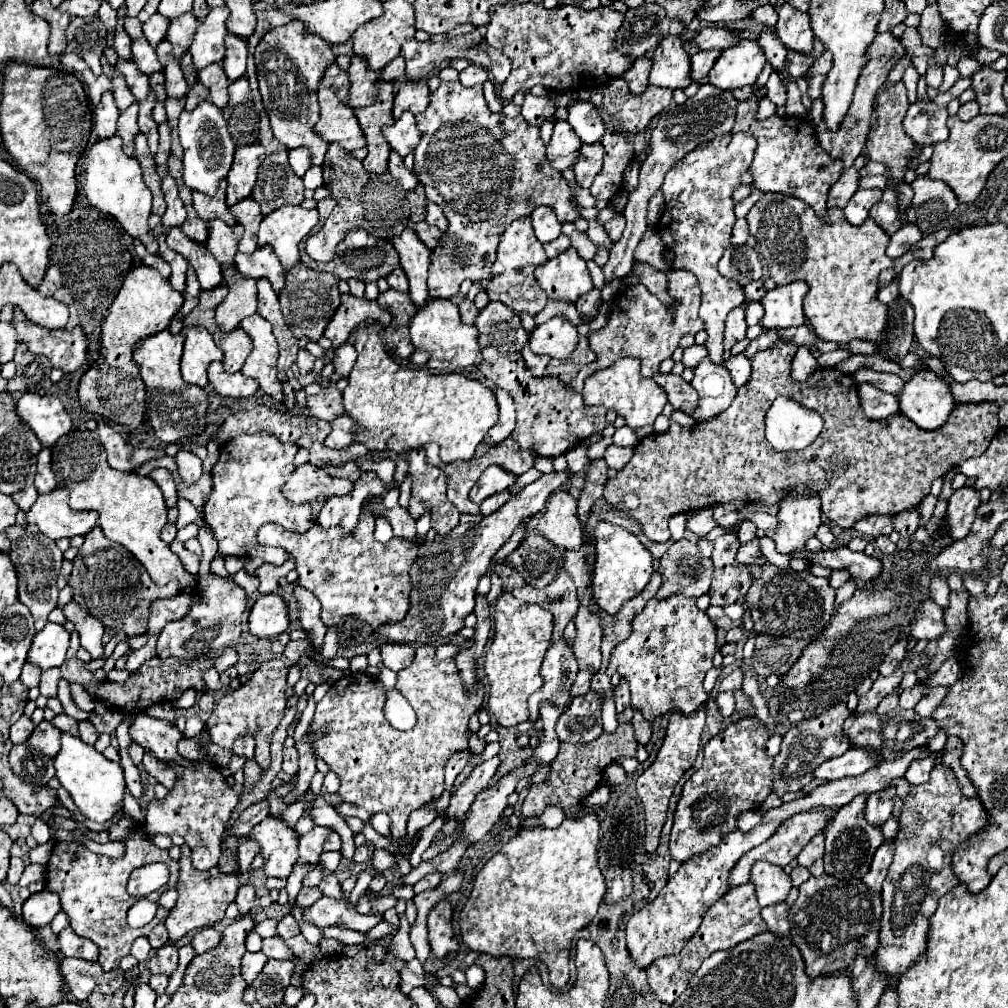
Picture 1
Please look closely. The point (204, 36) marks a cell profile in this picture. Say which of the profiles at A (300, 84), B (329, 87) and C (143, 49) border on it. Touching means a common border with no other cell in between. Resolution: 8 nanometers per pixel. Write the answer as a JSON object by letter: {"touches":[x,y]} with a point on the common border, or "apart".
{"A":"apart","B":"apart","C":"apart"}

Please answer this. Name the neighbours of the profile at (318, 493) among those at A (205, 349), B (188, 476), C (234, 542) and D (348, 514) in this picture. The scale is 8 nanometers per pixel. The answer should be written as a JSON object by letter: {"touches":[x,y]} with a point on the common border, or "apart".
{"A":"apart","B":"apart","C":{"touches":[284,494]},"D":{"touches":[342,494]}}

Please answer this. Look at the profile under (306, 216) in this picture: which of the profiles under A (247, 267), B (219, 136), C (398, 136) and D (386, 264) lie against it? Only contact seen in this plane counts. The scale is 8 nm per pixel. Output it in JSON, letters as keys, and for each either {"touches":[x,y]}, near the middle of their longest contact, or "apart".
{"A":{"touches":[276,255]},"B":"apart","C":"apart","D":{"touches":[299,253]}}

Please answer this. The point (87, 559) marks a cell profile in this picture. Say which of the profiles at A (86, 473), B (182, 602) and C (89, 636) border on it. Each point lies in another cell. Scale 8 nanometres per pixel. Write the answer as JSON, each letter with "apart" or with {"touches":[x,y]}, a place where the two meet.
{"A":{"touches":[138,561]},"B":{"touches":[150,606]},"C":{"touches":[89,613]}}

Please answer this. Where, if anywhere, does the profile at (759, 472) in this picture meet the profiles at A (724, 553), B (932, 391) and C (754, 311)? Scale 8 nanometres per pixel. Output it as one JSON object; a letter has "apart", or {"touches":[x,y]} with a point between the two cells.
{"A":"apart","B":{"touches":[922,428]},"C":"apart"}

